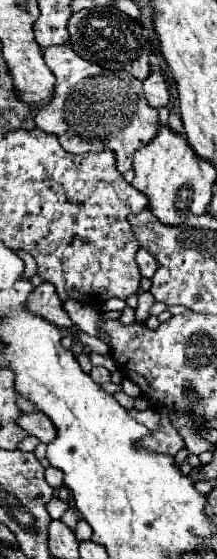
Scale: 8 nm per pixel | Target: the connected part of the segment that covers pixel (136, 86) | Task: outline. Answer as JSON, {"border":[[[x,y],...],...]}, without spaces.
{"border":[[[69,44],[63,46],[49,46],[43,50],[45,64],[51,68],[55,76],[55,92],[49,102],[43,102],[37,106],[35,112],[35,124],[47,134],[55,134],[63,148],[71,154],[83,154],[83,152],[103,152],[113,150],[117,154],[117,170],[125,174],[133,168],[133,154],[145,146],[149,140],[157,134],[157,110],[147,106],[147,100],[143,98],[143,84],[127,70],[103,70],[97,64],[91,64],[83,58],[79,58]]]}

